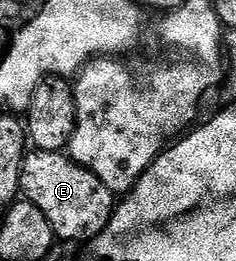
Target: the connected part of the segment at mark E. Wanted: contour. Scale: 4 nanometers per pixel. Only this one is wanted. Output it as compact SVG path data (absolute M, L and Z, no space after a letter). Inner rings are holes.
M30 150L23 161L21 195L47 217L58 240L70 239L81 244L107 229L107 221L111 221L115 206L113 191L107 189L95 173L70 159L65 151Z

